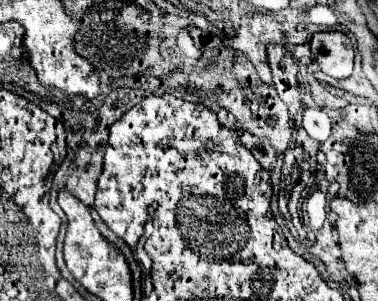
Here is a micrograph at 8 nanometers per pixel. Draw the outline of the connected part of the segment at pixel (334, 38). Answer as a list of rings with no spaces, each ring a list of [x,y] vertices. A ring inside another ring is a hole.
[[[325,30],[313,34],[311,54],[319,68],[333,78],[349,78],[353,74],[353,44],[347,34],[339,30]]]

